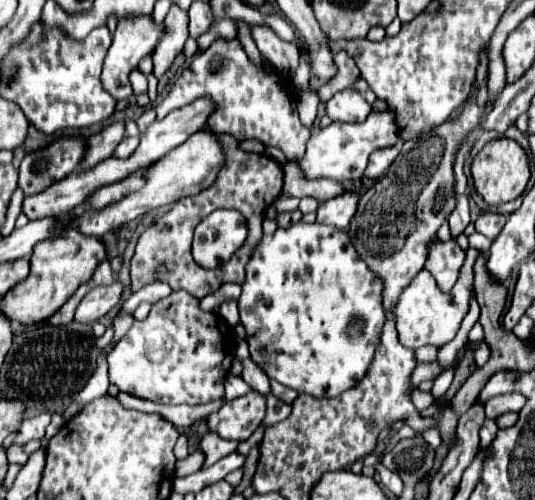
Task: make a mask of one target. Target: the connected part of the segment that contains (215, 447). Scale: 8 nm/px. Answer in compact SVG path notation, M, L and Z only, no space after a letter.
M208 431L202 439L200 439L200 451L204 453L204 465L202 469L212 467L216 461L224 459L226 455L236 451L236 441L224 441L220 435Z

